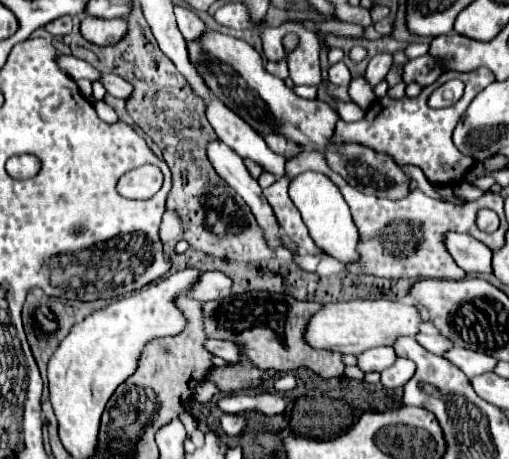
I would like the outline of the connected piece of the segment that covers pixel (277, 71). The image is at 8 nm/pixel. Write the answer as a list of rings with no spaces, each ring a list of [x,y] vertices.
[[[283,59],[283,61],[277,61],[277,63],[267,63],[265,65],[265,69],[271,73],[271,75],[277,75],[277,77],[281,77],[281,79],[287,79],[289,77],[289,69],[287,69],[287,61]]]

